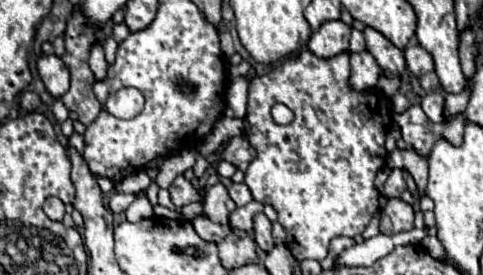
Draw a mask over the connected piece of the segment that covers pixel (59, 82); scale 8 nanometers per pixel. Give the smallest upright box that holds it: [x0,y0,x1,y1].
[38,55,70,97]

